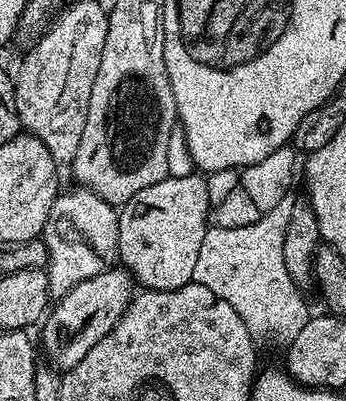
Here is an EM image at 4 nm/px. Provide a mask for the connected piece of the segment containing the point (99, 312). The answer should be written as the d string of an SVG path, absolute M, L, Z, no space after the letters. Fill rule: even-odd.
M125 267L105 269L100 275L92 275L92 279L78 283L68 295L53 304L41 322L40 349L46 352L45 360L59 371L76 367L76 363L80 363L80 359L84 359L84 355L88 355L88 351L116 327L135 292L135 279Z

